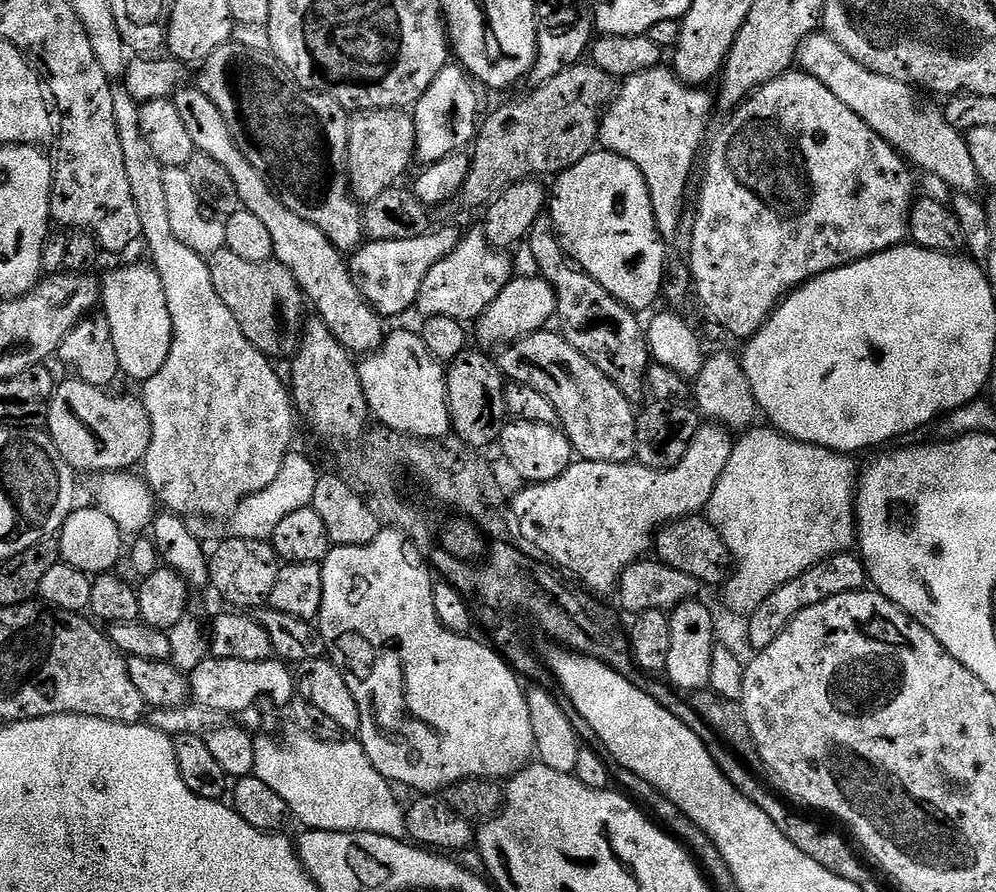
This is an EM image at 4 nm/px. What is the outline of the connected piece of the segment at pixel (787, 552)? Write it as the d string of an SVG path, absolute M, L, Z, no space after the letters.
M771 426L758 427L745 431L733 443L730 462L726 462L726 470L722 470L722 478L718 478L718 486L714 486L714 494L706 509L708 523L716 527L716 533L722 538L722 542L728 548L728 555L734 561L734 571L722 588L722 591L724 591L722 600L730 611L736 612L743 618L751 616L754 610L758 610L758 606L762 606L762 602L766 602L766 598L770 598L770 594L774 594L774 590L778 590L778 586L786 586L786 582L798 578L798 574L806 574L806 570L810 570L818 562L836 556L840 552L849 551L857 543L855 491L858 487L858 464L856 468L855 462L852 461L855 459L842 452L831 452L829 448L798 442L794 438L782 435L781 432L776 431Z

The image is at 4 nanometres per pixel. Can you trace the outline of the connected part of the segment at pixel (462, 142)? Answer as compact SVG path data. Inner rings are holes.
M449 64L439 72L438 77L434 78L434 82L430 84L429 90L426 90L422 98L414 105L412 112L416 131L414 156L421 165L433 164L450 154L463 152L475 141L482 112L473 88L473 81L463 67L458 64Z

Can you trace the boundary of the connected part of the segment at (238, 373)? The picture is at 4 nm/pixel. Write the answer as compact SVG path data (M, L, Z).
M115 85L112 93L114 94L114 122L118 122L118 142L122 142L122 158L126 158L126 178L130 178L130 194L134 194L134 206L138 206L142 244L145 244L152 251L150 260L155 267L156 273L162 278L162 290L166 290L166 306L170 306L170 318L172 319L170 354L166 358L166 362L162 362L162 370L158 370L158 374L154 374L154 378L145 380L142 384L142 388L144 388L144 393L142 393L144 409L146 414L150 414L150 430L152 431L150 434L150 446L146 450L142 461L142 469L144 468L142 476L148 487L152 489L152 495L156 497L157 501L167 511L174 512L177 516L185 518L205 516L208 520L221 519L220 521L223 521L232 515L232 511L246 497L266 490L266 486L270 486L274 482L274 478L278 478L278 470L282 470L284 460L293 447L292 416L294 420L294 405L290 395L290 388L285 381L284 384L280 381L279 374L272 369L275 368L273 361L269 360L267 356L263 356L250 342L250 338L246 338L246 334L242 334L242 326L238 326L234 314L230 314L226 302L222 302L222 298L218 298L218 290L214 290L214 282L210 278L207 259L198 255L194 250L182 246L182 242L178 242L178 238L174 238L174 230L170 226L169 208L166 203L165 167L158 162L158 158L154 158L150 145L146 143L146 138L142 136L140 105L137 104L134 98L129 96L129 92L123 88L123 85Z

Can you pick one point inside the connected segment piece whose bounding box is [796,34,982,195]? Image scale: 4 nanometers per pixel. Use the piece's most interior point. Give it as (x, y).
(922, 136)

